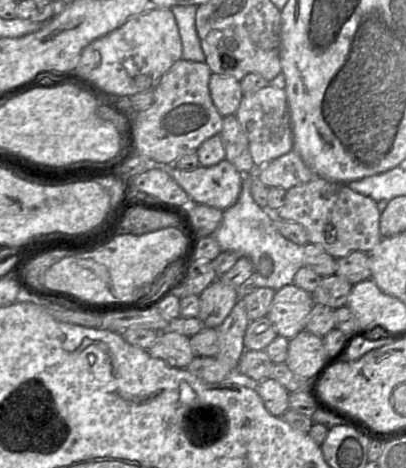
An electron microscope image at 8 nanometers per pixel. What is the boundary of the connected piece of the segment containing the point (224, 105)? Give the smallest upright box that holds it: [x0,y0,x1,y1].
[209,73,243,116]

